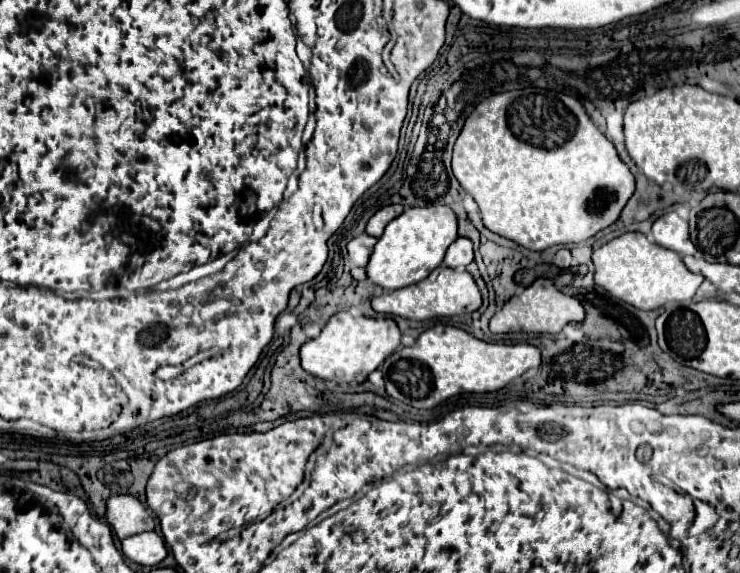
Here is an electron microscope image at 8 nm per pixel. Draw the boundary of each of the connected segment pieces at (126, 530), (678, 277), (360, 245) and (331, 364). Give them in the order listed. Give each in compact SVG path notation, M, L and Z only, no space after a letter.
M112 495L106 501L106 521L120 541L154 529L152 511L132 495Z
M624 233L612 239L592 253L592 261L596 267L594 283L604 287L620 301L624 301L626 295L628 299L634 299L632 295L636 295L636 305L632 307L638 307L642 311L660 309L664 303L690 303L704 281L702 275L690 273L684 267L678 253L650 243L642 233Z
M362 233L358 235L356 239L352 239L348 243L348 255L350 255L350 261L354 267L366 267L368 261L370 261L370 255L372 255L372 249L376 245L376 239Z
M336 313L330 317L326 327L316 339L310 339L300 349L304 371L318 379L336 383L362 383L368 375L378 369L400 345L400 329L390 317L352 317L350 313Z

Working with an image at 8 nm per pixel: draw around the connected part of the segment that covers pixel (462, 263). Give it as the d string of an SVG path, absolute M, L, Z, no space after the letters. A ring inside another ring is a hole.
M458 237L446 251L446 257L444 257L444 265L450 267L450 269L462 269L466 267L470 261L474 259L474 253L472 253L472 241L466 239L466 237Z

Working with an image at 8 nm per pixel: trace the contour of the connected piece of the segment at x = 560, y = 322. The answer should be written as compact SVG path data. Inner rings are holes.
M536 279L524 293L514 295L492 319L490 331L492 333L560 333L564 325L572 321L584 321L584 307L576 297L560 293L550 279Z

